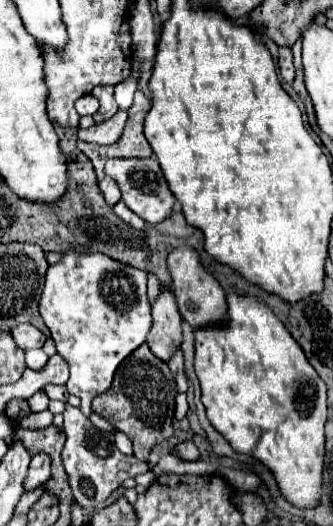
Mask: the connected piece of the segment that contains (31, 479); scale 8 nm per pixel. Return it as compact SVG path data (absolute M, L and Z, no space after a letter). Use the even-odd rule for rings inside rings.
M34 454L32 462L30 462L30 470L28 476L24 480L24 488L26 490L34 490L40 484L44 484L50 478L50 456L48 454Z

